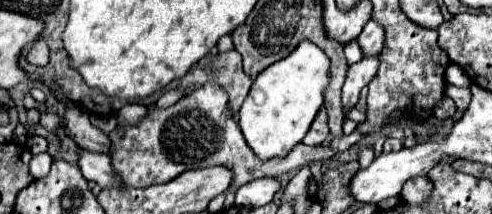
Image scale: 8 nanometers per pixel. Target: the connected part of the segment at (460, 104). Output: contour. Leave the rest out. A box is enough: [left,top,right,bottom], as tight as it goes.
[445,84,471,112]

